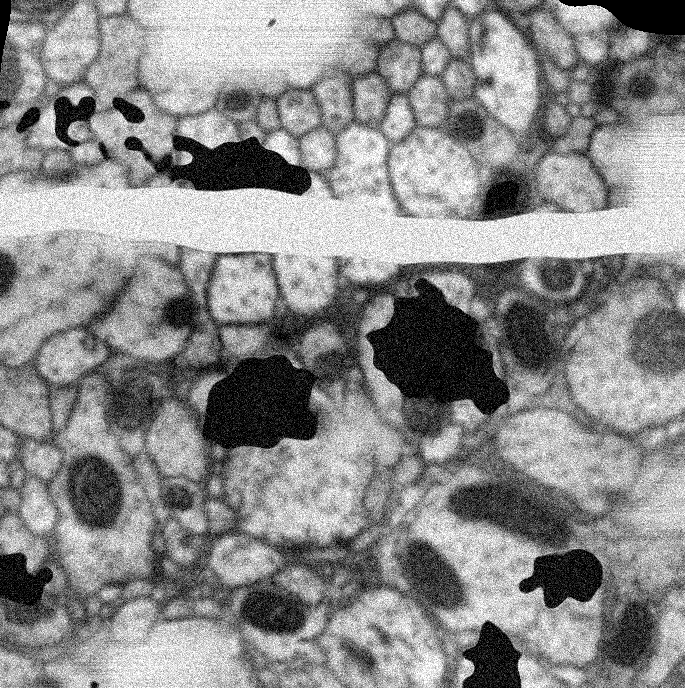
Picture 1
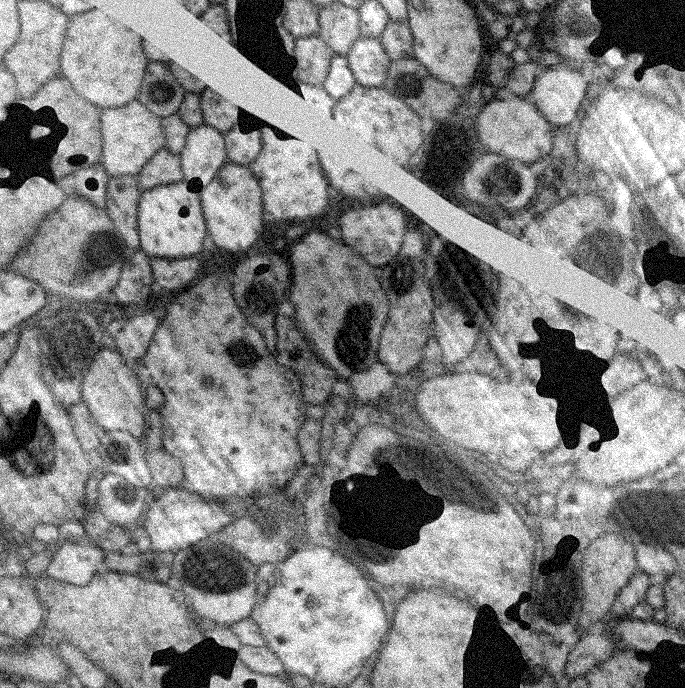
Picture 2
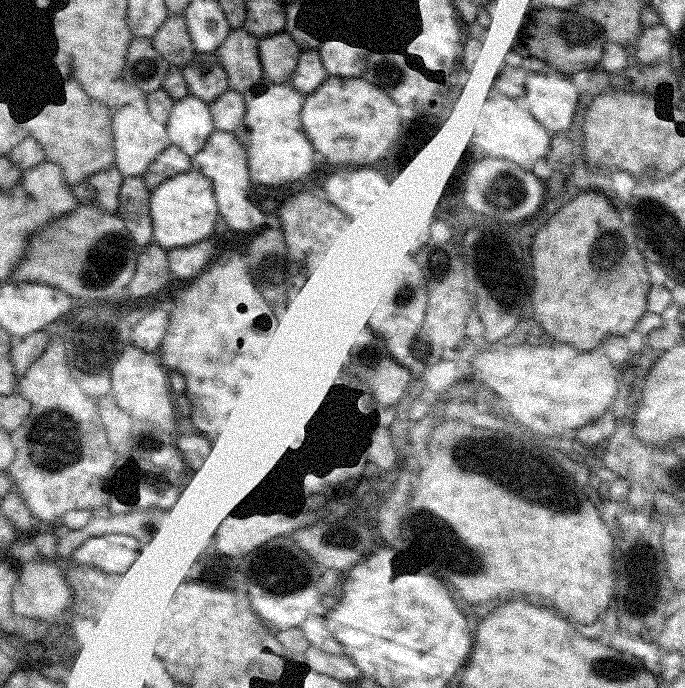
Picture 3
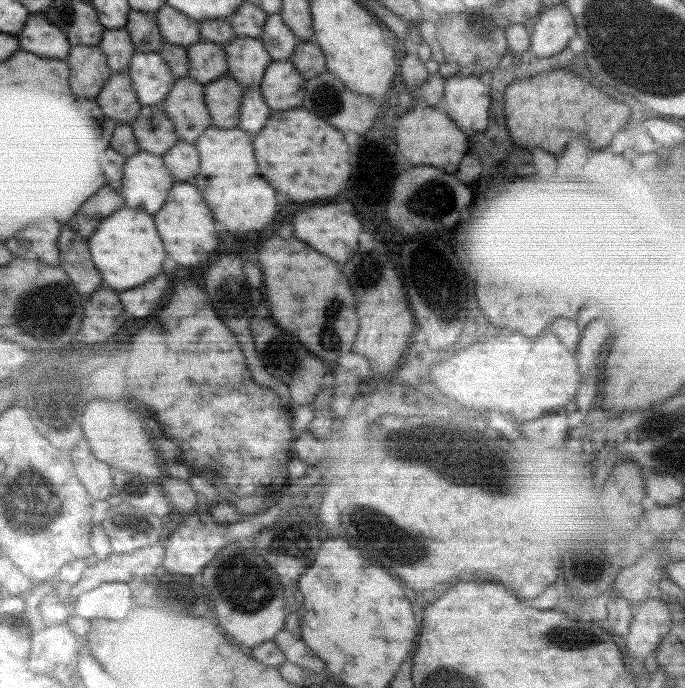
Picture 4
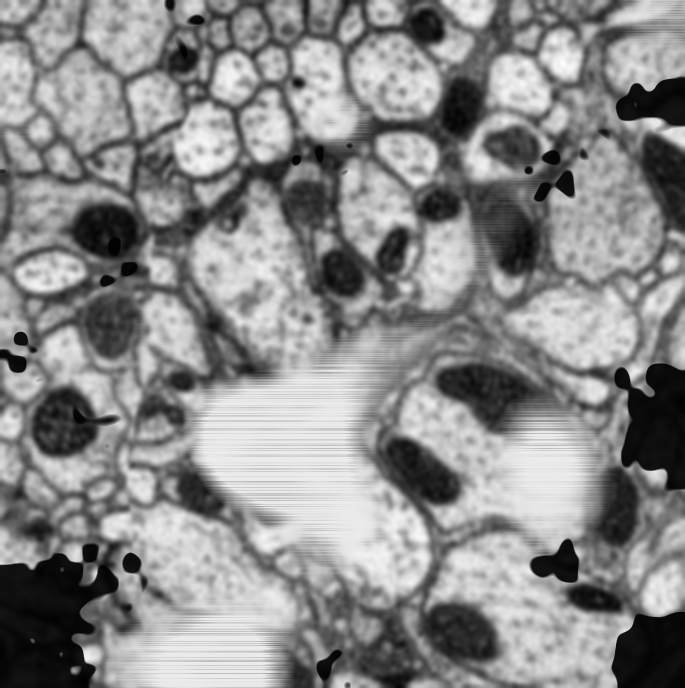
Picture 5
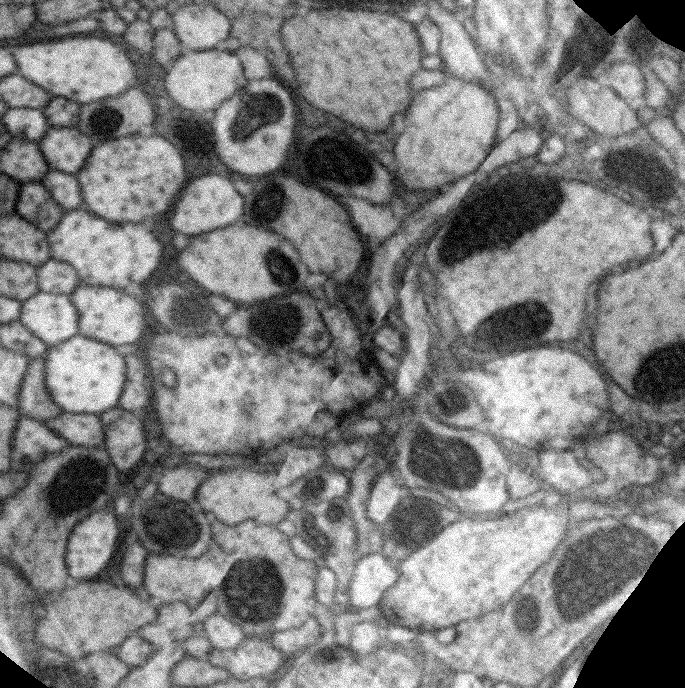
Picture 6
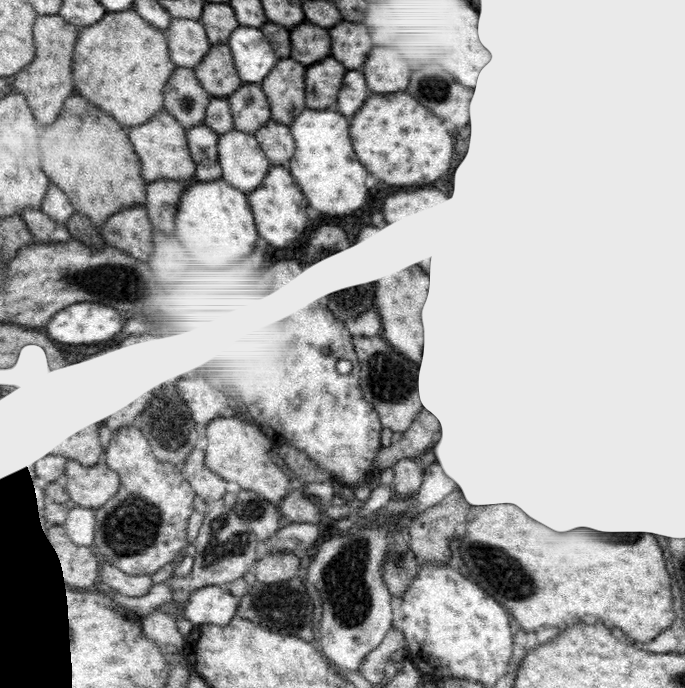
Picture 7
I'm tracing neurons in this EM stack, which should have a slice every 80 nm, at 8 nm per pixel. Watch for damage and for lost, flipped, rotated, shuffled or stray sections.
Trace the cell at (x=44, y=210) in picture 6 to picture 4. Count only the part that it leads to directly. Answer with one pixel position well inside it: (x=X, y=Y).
(x=224, y=98)

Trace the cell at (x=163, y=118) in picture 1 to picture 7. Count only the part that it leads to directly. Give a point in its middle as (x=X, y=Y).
(x=90, y=157)

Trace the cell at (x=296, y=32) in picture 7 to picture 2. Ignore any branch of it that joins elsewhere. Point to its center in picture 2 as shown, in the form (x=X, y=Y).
(x=300, y=15)

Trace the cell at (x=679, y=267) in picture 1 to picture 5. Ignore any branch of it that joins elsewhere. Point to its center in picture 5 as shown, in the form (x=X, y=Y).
(x=646, y=68)

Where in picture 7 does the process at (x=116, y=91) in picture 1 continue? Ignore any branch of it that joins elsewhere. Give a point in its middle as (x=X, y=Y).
(x=46, y=83)

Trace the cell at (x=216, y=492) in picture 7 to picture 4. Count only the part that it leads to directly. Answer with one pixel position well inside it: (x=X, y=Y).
(x=96, y=477)

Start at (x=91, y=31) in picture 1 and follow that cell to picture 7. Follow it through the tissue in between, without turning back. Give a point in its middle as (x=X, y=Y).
(x=11, y=44)

